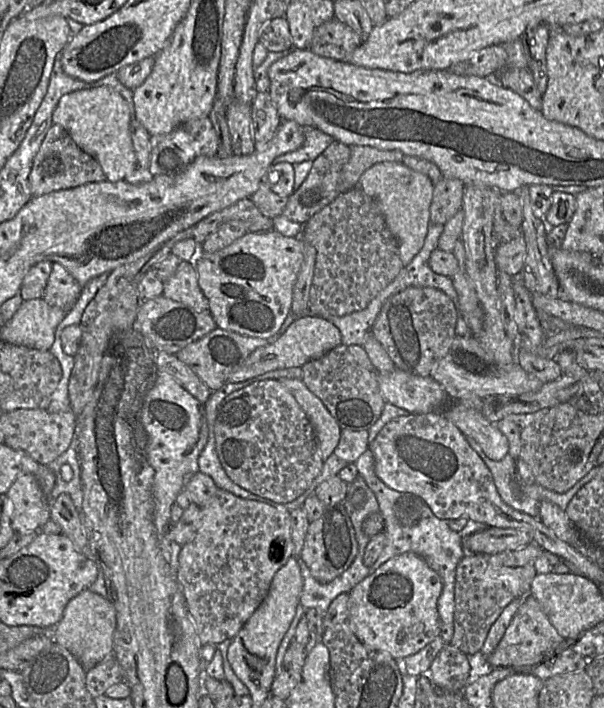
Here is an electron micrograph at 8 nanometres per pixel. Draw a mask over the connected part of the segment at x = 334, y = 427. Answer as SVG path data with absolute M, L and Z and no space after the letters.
M281 378L278 381L294 396L311 422L324 462L334 453L342 429L323 402L301 379Z

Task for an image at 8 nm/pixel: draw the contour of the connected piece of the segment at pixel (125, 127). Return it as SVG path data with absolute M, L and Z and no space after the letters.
M99 86L65 94L53 112L52 121L64 129L79 148L99 162L107 181L124 180L125 176L138 168L130 136L129 106L114 89Z

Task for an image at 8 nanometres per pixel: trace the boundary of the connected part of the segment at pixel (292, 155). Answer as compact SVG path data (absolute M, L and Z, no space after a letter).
M304 127L304 136L304 143L299 149L276 157L273 163L314 161L334 141L332 136L313 127Z

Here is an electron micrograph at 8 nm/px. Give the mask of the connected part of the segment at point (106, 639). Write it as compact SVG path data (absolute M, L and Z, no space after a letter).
M86 589L66 604L61 620L54 627L53 641L69 650L83 668L88 670L108 656L113 656L116 626L116 610L113 603L107 597Z

